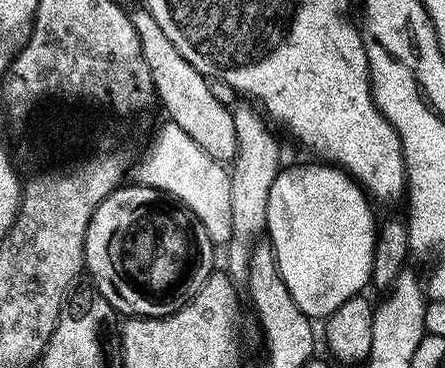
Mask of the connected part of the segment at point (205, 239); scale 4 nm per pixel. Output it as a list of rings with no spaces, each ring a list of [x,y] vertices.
[[[137,182],[131,184],[131,188],[119,186],[113,196],[104,198],[104,202],[96,206],[86,231],[84,268],[94,279],[91,280],[93,287],[119,313],[127,312],[125,315],[130,318],[170,316],[177,308],[184,307],[202,289],[210,273],[215,271],[216,245],[206,227],[185,207],[171,202],[154,188],[145,188]]]

